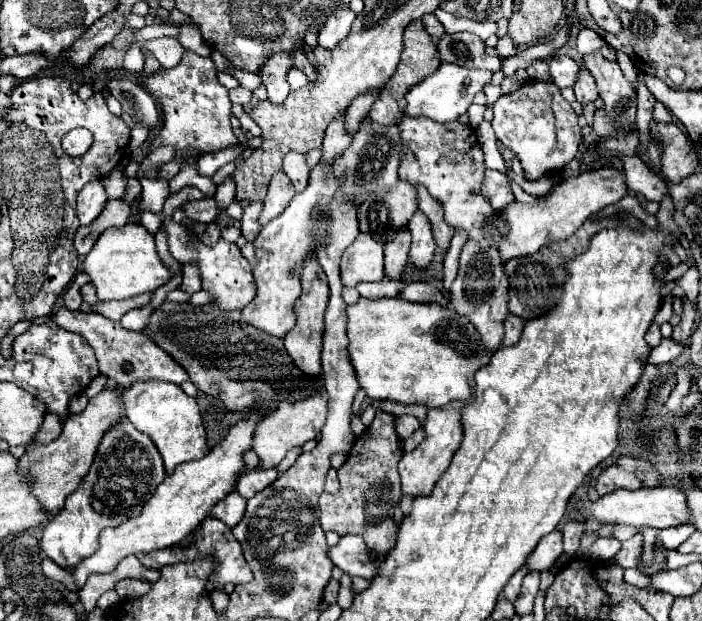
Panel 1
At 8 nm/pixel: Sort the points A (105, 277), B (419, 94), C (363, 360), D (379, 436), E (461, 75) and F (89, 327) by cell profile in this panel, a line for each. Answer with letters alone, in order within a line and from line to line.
A
B E
C
D
F

